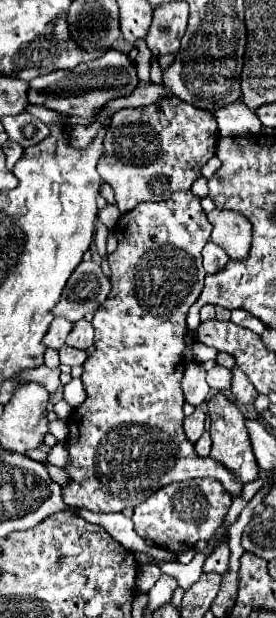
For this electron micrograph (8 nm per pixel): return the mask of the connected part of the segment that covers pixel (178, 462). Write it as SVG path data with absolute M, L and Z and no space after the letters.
M191 191L175 193L167 201L139 203L133 211L123 213L115 225L117 249L109 255L111 267L111 297L95 311L95 353L83 363L83 387L87 399L69 415L69 437L67 451L69 463L63 467L69 481L63 487L63 501L67 505L85 507L93 513L117 513L125 507L137 507L151 493L161 487L195 479L215 477L231 495L241 493L239 479L213 459L201 459L193 443L183 433L183 391L181 379L185 361L185 317L189 307L197 301L205 269L201 265L201 249L209 241L211 223L207 221L199 197Z

